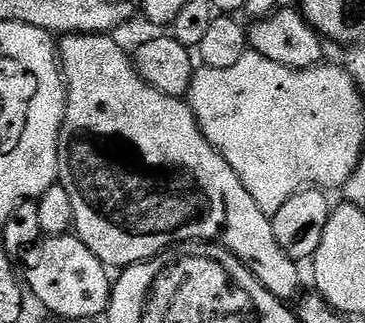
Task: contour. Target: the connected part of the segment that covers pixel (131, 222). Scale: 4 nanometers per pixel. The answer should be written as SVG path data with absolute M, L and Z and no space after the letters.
M67 33L59 41L61 75L65 78L65 118L61 124L61 134L59 135L57 179L60 185L67 187L67 195L71 195L71 207L75 207L73 216L75 236L106 267L112 267L117 271L140 261L150 261L152 257L158 257L170 245L183 241L216 242L219 238L220 244L230 249L253 272L255 279L259 279L259 283L263 283L263 287L267 287L267 291L271 291L271 295L275 295L280 301L292 302L302 292L301 273L297 270L298 262L294 258L288 257L283 251L283 247L279 247L270 214L259 211L259 203L255 203L255 199L251 199L247 187L243 187L243 183L239 183L239 175L235 175L231 163L227 163L227 159L223 159L220 151L203 135L197 122L197 116L193 114L188 100L163 95L163 91L155 91L155 87L148 85L137 74L137 69L133 66L127 49L125 53L124 47L115 38L116 36L103 33Z

